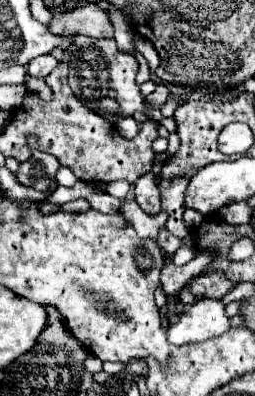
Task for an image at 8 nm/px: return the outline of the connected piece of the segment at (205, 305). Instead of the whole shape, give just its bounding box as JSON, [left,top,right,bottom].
[167,299,229,345]

